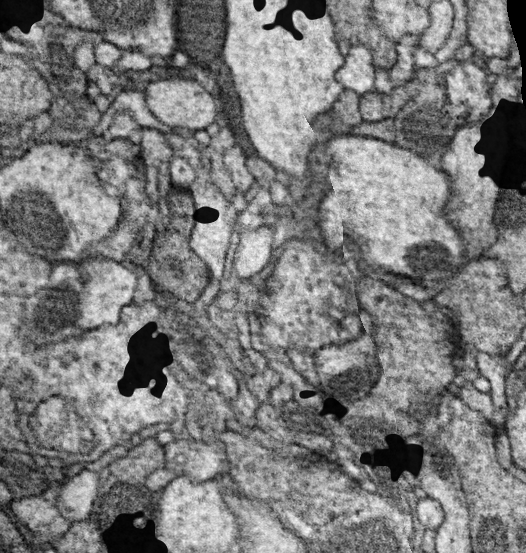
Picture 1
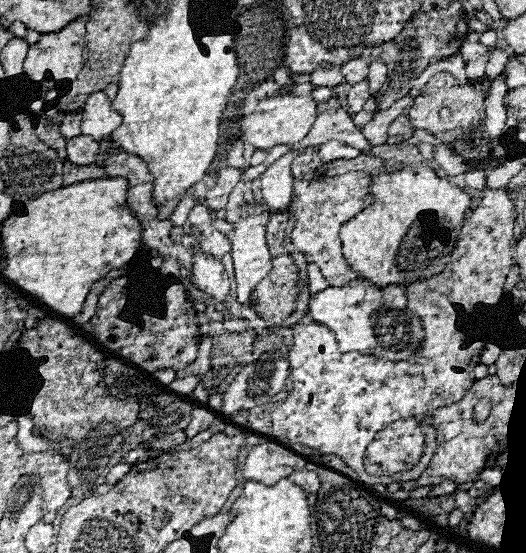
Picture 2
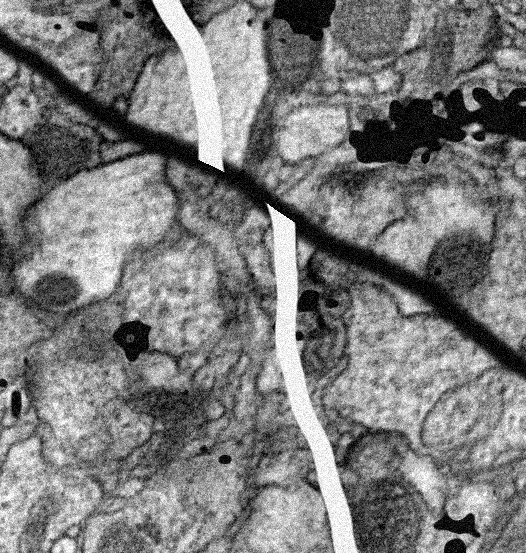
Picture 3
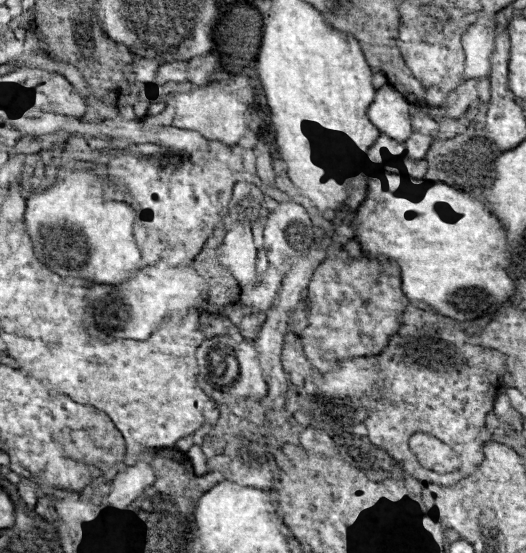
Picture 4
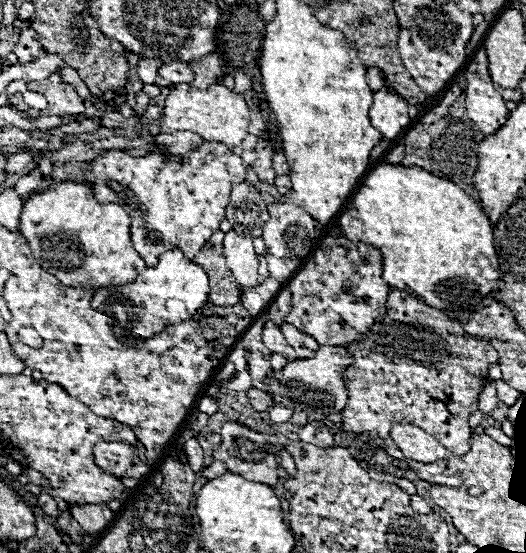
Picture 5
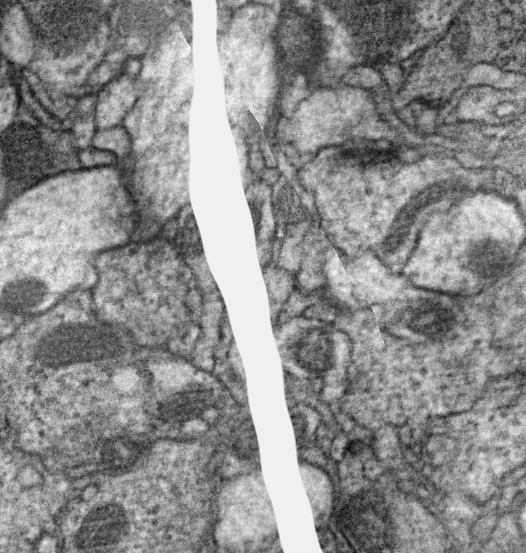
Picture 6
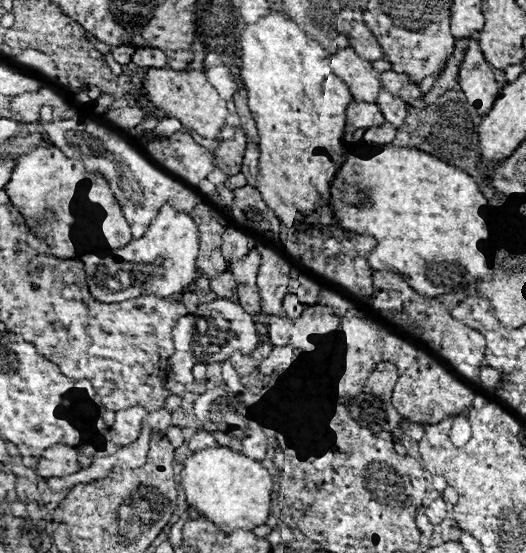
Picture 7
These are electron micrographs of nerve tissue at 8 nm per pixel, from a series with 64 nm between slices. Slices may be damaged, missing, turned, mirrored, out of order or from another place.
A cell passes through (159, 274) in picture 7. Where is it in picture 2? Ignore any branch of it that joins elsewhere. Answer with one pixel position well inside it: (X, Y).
(371, 321)

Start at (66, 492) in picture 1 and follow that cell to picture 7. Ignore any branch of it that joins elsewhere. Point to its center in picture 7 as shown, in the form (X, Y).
(127, 429)

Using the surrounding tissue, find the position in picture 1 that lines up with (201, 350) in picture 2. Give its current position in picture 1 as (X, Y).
(259, 328)

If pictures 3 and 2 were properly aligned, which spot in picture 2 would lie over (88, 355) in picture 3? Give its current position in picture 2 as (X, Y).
(71, 343)

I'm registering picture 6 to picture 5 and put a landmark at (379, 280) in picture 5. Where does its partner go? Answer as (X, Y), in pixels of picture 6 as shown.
(102, 284)

